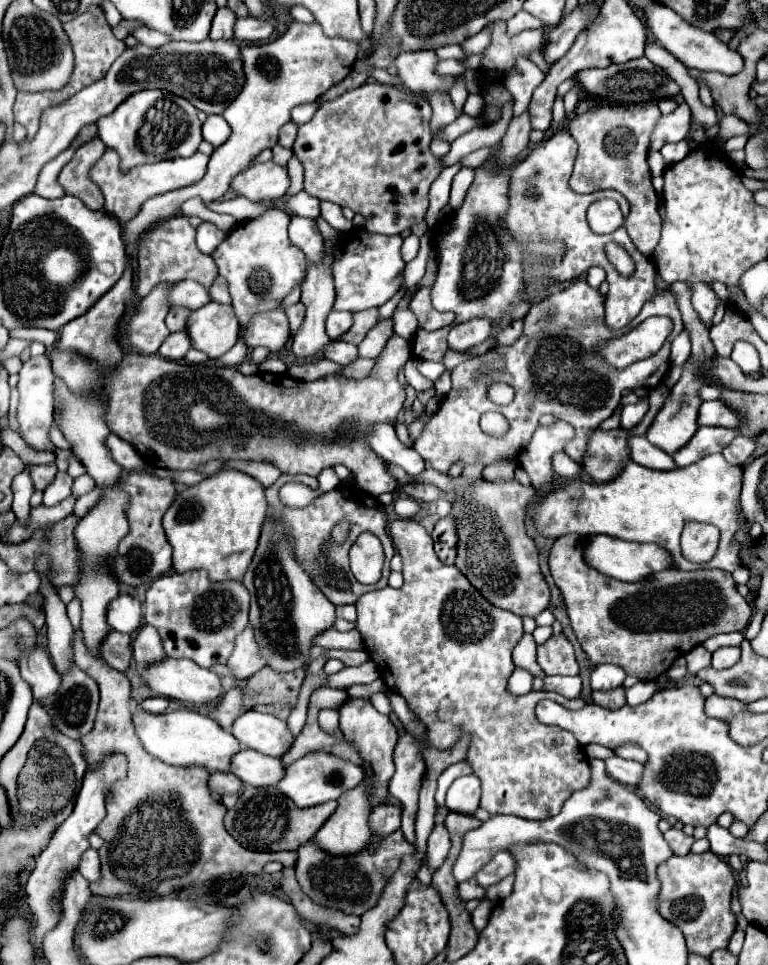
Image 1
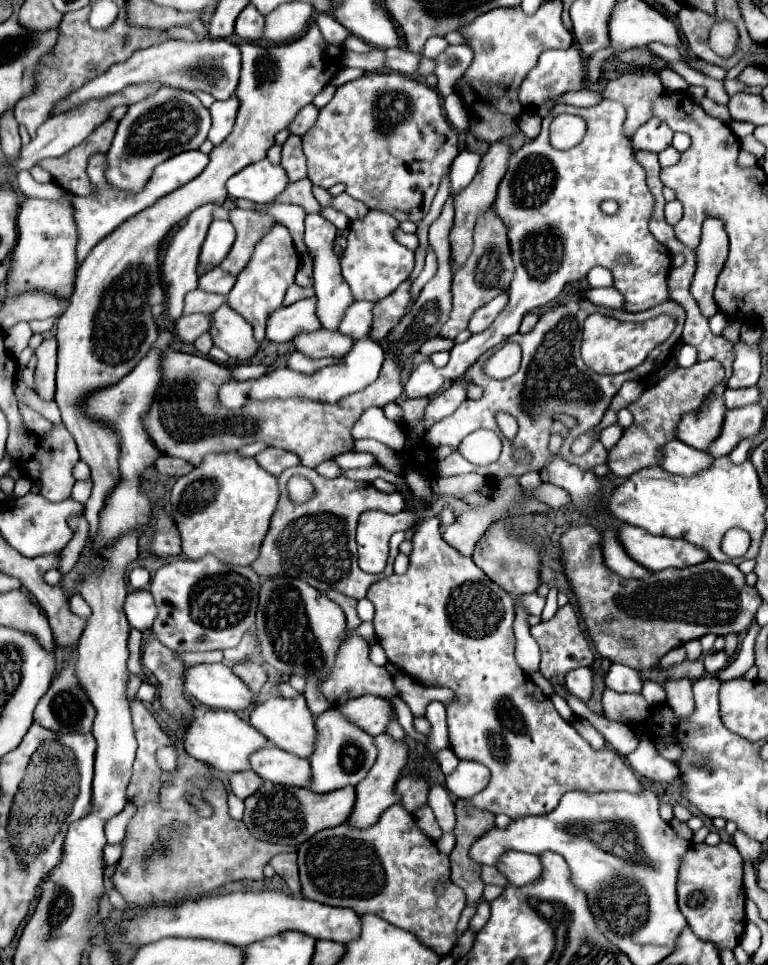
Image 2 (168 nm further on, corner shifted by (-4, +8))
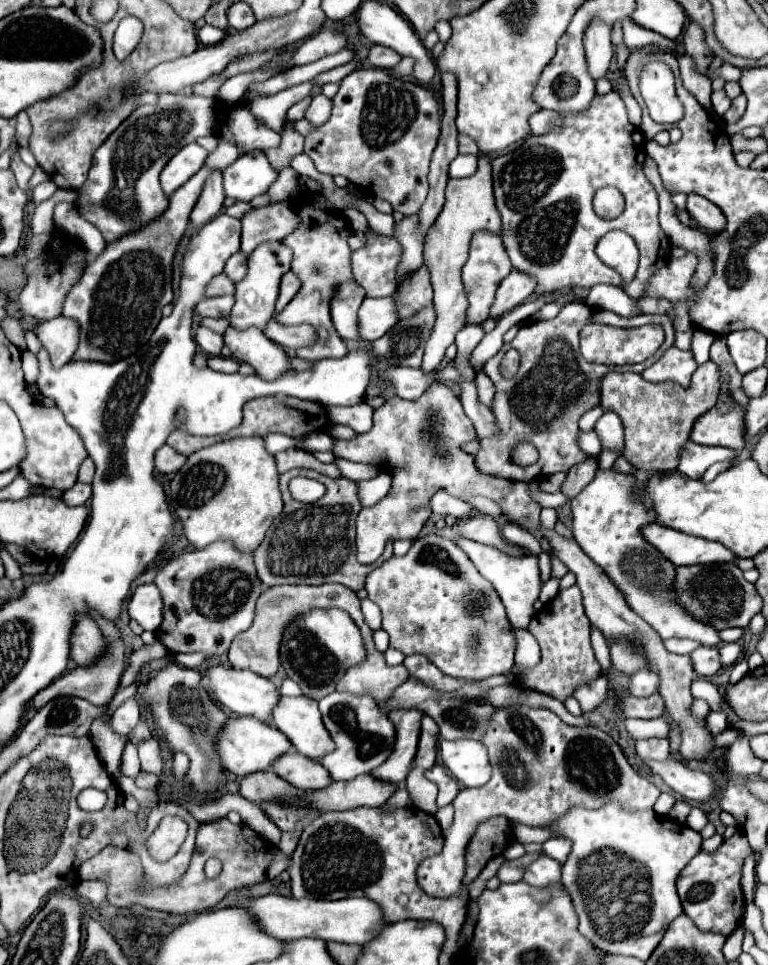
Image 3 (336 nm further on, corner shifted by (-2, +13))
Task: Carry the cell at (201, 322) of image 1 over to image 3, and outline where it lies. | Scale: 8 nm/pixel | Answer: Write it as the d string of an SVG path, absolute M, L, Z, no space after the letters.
M228 325L222 337L234 359L252 365L264 379L276 379L278 375L282 375L282 371L292 369L286 351L272 343L258 327L234 329L232 325Z

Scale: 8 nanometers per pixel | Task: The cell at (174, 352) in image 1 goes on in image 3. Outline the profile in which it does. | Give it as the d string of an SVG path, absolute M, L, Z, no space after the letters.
M234 295L226 297L214 297L214 299L202 299L196 305L196 315L198 317L212 317L212 319L226 319L230 315L230 309L234 305Z

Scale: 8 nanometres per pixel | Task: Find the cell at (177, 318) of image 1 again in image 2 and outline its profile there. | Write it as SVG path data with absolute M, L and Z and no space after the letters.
M192 290L186 294L186 306L184 306L184 314L194 314L194 312L214 312L216 308L220 308L220 304L226 302L226 296L220 294L210 294L204 290Z

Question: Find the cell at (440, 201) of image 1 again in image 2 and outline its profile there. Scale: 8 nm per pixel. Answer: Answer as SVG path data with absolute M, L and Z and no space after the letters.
M460 152L456 156L456 160L452 162L452 172L450 172L450 182L452 182L452 192L460 192L460 188L464 188L478 170L480 164L480 156L476 152Z

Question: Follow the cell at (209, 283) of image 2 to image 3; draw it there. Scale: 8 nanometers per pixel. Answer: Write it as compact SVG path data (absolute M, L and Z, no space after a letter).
M242 253L232 255L232 257L226 261L226 265L224 265L224 275L226 275L230 281L238 283L238 281L246 275L246 255L242 255Z

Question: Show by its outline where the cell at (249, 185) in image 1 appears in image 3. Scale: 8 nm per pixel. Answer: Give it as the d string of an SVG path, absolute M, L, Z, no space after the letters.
M262 151L242 153L230 167L224 169L224 191L228 197L238 201L250 201L262 195L278 179L278 171L272 169L270 161Z

